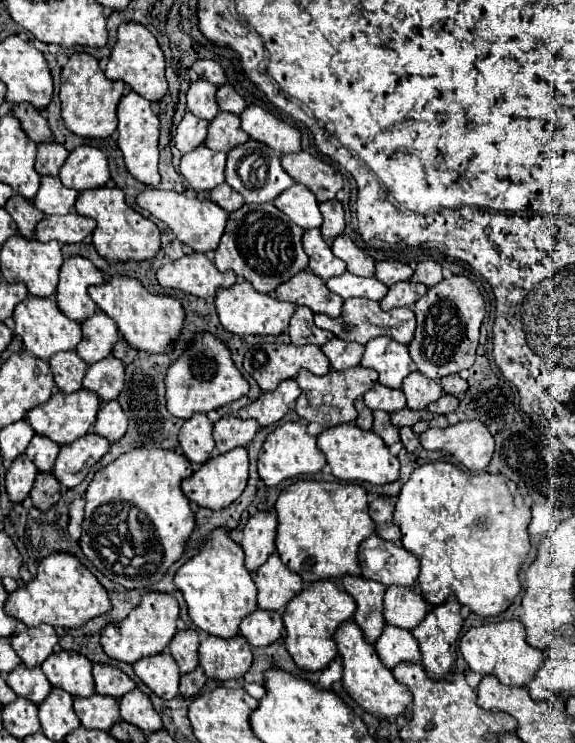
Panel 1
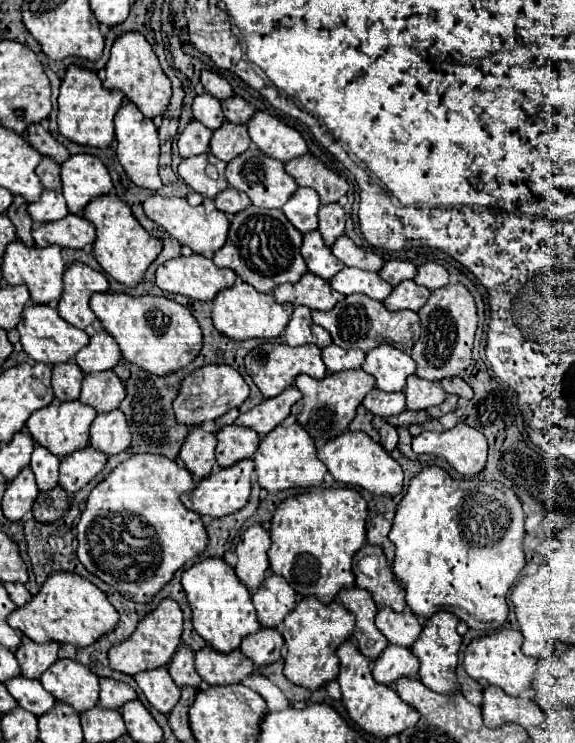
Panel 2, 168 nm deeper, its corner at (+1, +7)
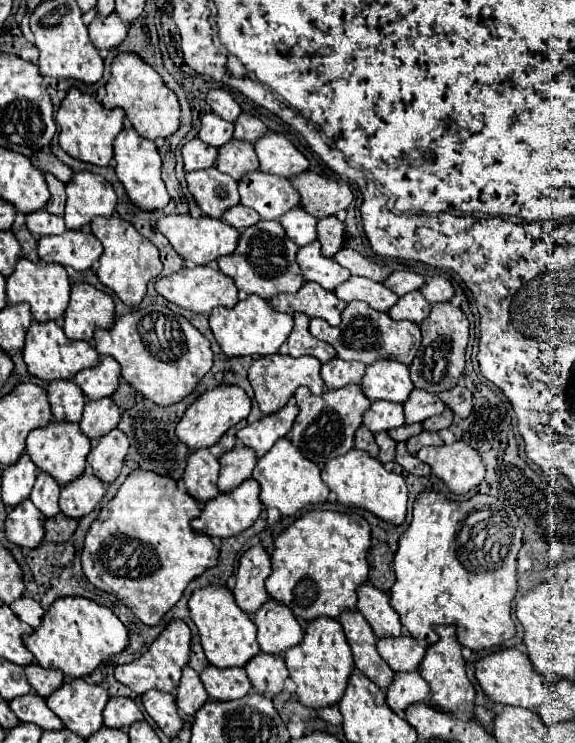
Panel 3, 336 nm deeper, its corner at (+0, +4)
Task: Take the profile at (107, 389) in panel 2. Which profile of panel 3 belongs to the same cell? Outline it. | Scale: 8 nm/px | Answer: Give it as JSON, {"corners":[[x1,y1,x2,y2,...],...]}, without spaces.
{"corners":[[101,397,97,401,85,403,83,419,79,425,81,431,93,439,115,429,119,419,121,419,121,409,117,407,117,403,111,397]]}

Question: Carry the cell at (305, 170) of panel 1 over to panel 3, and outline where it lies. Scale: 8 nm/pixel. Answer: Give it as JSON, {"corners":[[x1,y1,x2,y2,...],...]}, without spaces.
{"corners":[[305,171,289,179,293,187,301,195,301,205,305,211,315,215,317,219,335,215,337,211,345,209,353,201,353,193,347,185,321,177,313,171]]}

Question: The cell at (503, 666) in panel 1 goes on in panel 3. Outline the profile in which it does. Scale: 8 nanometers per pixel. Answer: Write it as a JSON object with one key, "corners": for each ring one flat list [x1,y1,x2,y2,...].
{"corners":[[507,647,507,649,495,651,495,653,479,659,475,663,475,679,489,699,499,701,503,705,537,709,541,703,545,703,545,699,551,699,551,695,549,695,551,683,547,681,545,675,541,675,533,669,527,653,517,647]]}

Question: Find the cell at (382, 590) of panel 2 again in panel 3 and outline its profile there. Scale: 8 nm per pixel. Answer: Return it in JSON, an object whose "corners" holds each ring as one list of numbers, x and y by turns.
{"corners":[[367,581,357,587,357,597,357,609,371,623,377,637,401,635,399,613,389,605,389,595,385,591,377,589,375,585,371,585,371,581]]}

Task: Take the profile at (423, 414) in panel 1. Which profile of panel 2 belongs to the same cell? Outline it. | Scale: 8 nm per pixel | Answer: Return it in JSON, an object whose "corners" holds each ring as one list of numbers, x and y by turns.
{"corners":[[402,412,402,414,398,414,398,416,390,416,390,418,386,418,386,422,388,424,392,424,392,426,410,426,410,424,422,424,422,422,426,422,428,420,428,414,426,412]]}

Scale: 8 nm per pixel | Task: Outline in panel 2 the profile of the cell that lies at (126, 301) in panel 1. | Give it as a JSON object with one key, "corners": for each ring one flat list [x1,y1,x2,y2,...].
{"corners":[[94,294,90,308,102,324,102,330,108,332,120,346,122,358,136,364,144,372,166,376,186,368,202,348,202,332,198,328,192,312,164,296,140,296,132,298,128,294]]}

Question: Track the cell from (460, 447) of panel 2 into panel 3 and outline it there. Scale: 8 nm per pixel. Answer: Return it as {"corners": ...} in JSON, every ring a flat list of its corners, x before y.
{"corners":[[465,441,441,447,421,447,417,457,429,463,433,473,441,477,453,493,467,493,485,477,485,465,479,453]]}

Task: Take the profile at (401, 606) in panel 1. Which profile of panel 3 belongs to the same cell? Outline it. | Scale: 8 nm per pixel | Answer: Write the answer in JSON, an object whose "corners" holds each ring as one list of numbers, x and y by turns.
{"corners":[[409,635,385,637,377,641,377,651,393,671,415,671,425,655,425,643]]}

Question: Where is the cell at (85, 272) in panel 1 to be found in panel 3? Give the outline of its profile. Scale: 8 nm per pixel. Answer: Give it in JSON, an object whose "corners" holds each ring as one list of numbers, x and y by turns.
{"corners":[[75,283,63,317,63,331,69,339,89,341,95,327,109,327,113,323,113,315,113,299,105,291,89,283]]}

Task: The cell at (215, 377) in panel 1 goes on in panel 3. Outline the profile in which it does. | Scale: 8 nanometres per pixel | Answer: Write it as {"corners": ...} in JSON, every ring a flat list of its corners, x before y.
{"corners":[[219,385,211,391,205,391,195,403,191,403,177,423,177,437,189,447,189,449,201,449,211,447,219,441,219,437,237,421,245,419,251,411,251,401,247,393,237,385]]}

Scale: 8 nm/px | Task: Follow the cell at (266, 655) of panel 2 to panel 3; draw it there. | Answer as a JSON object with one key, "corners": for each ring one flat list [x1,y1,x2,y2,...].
{"corners":[[257,653,247,665,245,671,251,679,251,683,259,689,263,695,277,695,283,689,283,681,289,675,287,665,281,655,271,655,271,653]]}

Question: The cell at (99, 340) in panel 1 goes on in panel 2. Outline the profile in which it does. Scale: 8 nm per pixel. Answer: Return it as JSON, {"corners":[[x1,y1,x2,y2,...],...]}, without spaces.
{"corners":[[102,330,100,334,92,336,90,344,76,354,76,364,84,374,112,370,118,364,118,360,120,360,118,344,112,340,112,336,104,334]]}

